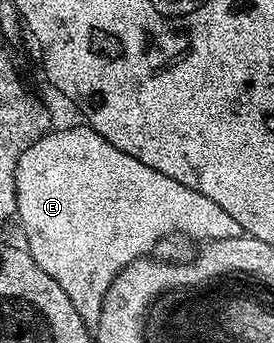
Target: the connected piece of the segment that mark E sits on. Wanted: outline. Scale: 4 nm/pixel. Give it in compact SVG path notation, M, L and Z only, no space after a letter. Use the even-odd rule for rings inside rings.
M79 123L79 125L72 126L71 129L57 129L38 137L36 143L32 143L32 147L28 147L28 151L24 151L24 155L20 155L20 163L16 167L16 203L18 204L16 221L22 224L22 233L26 236L27 241L25 244L28 246L32 259L36 259L36 263L40 267L44 267L44 271L48 271L48 275L52 275L52 279L56 279L56 283L60 283L60 287L64 287L64 295L68 295L68 299L72 299L72 307L76 307L76 311L80 311L80 319L84 319L86 325L96 327L100 323L104 299L114 281L114 276L134 261L145 258L149 254L146 252L149 249L151 252L157 246L160 238L167 237L170 233L180 233L187 239L199 237L202 243L209 243L243 236L240 223L236 223L236 219L232 219L232 215L228 215L228 211L222 210L213 199L208 199L208 195L200 195L200 191L192 191L192 187L184 187L184 183L176 183L176 179L168 179L168 175L160 175L160 171L148 167L148 163L140 163L140 159L132 159L132 155L124 155L124 151L112 147L112 143L108 143L108 139L104 139L89 125Z

